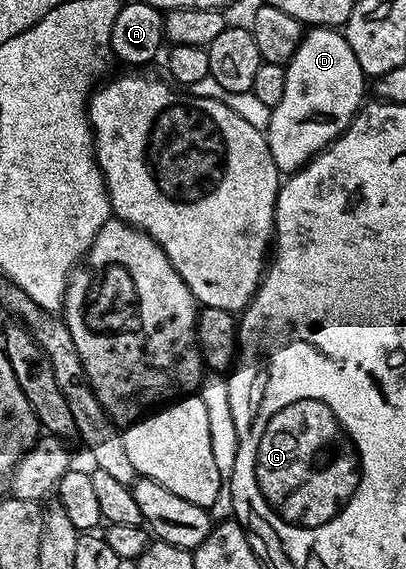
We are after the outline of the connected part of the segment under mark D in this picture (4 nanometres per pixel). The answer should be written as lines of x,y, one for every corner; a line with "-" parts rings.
335,27
308,28
285,68
285,95
281,95
281,103
277,103
277,107
271,111
265,136
273,155
273,163
277,163
280,174
290,175
303,168
312,157
323,152
350,127
351,120
365,101
365,74
361,71
361,63
357,63
357,55
353,55
353,47
349,47
346,36

